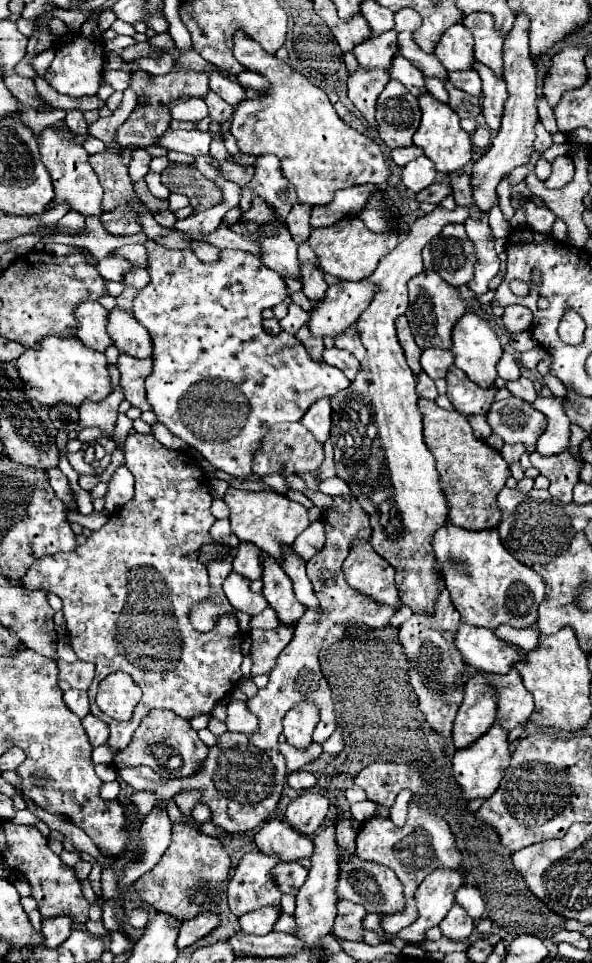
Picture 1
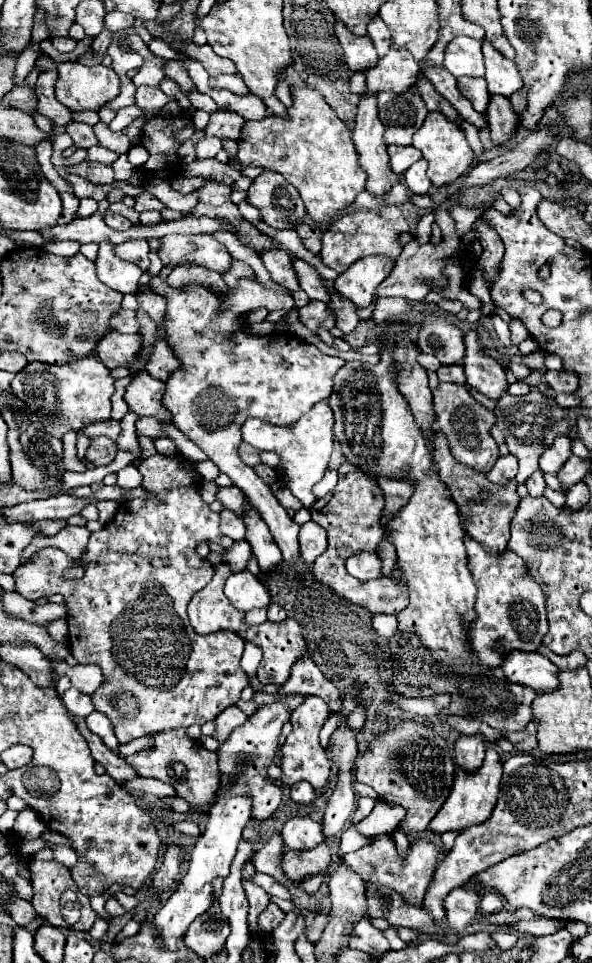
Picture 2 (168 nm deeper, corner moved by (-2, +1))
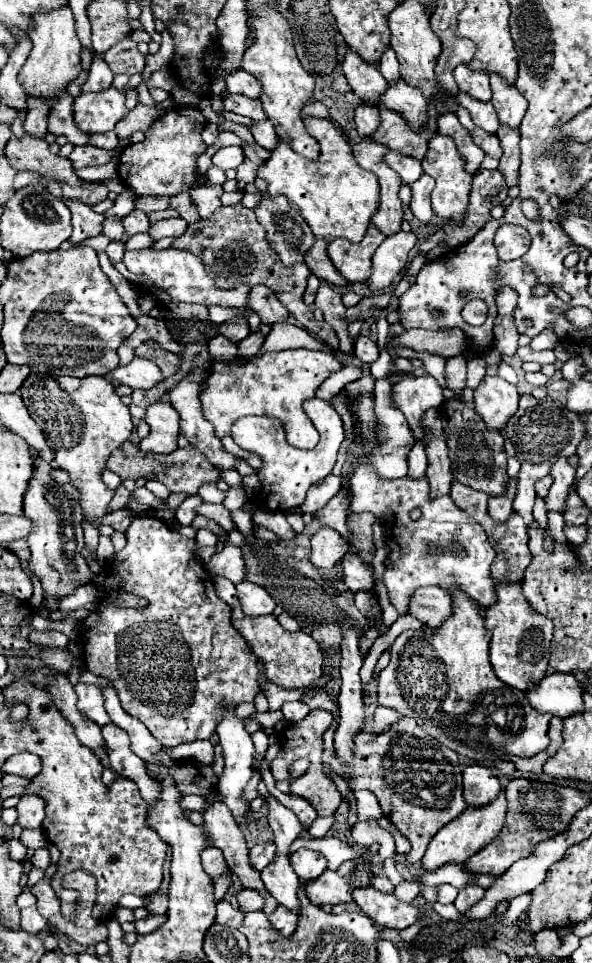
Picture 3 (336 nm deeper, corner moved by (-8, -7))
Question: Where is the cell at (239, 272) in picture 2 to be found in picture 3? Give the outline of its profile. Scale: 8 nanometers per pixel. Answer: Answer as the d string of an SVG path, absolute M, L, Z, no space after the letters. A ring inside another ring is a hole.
M254 286L250 290L248 304L252 306L252 310L260 316L262 324L266 326L282 324L290 316L288 310L282 306L282 302L276 298L276 294L272 294L272 290L268 290L266 286Z

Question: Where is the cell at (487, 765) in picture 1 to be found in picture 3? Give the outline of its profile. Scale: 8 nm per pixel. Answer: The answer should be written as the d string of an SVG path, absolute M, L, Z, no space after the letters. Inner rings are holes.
M500 792L500 796L488 806L476 808L476 810L464 810L464 814L460 818L452 820L448 826L444 826L432 838L424 858L420 860L422 866L432 872L444 864L464 864L468 858L472 858L472 854L480 852L486 846L486 842L492 842L492 838L496 838L496 834L500 834L500 830L504 826L504 816L506 816L504 792Z

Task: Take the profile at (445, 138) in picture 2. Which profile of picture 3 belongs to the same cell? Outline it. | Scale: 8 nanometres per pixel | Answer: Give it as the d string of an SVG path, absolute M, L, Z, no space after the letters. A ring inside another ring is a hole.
M436 134L430 140L426 158L422 160L422 168L428 176L432 176L436 180L436 188L432 190L432 210L434 210L434 214L444 218L444 220L452 220L456 224L462 224L464 216L466 216L468 194L470 194L470 188L472 188L472 174L464 174L464 160L460 158L452 138Z

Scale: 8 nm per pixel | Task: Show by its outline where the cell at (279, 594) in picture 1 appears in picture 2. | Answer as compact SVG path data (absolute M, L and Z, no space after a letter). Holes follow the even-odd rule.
M252 508L246 510L244 524L246 524L246 540L250 542L252 552L260 564L262 578L268 578L270 570L274 570L274 566L278 566L278 562L282 562L282 552L276 546L270 530L266 528L266 522L260 518L260 514L256 510L252 510Z

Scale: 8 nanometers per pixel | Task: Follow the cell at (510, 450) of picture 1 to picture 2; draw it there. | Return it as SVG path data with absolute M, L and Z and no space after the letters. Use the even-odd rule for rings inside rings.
M508 454L508 456L500 456L496 460L496 464L492 466L488 478L490 478L490 482L506 484L510 478L516 476L516 472L518 472L518 460L512 454Z

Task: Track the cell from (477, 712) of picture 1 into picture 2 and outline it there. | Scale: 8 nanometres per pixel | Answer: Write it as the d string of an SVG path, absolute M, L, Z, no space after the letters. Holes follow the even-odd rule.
M460 734L454 742L454 760L460 768L472 772L484 760L486 738L482 734Z

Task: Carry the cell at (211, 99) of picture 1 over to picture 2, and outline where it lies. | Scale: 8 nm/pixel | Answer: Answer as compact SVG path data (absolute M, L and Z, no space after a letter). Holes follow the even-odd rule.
M216 110L216 112L212 112L212 116L210 116L206 134L208 134L208 136L218 136L218 138L240 140L242 124L244 124L244 118L242 118L240 114Z

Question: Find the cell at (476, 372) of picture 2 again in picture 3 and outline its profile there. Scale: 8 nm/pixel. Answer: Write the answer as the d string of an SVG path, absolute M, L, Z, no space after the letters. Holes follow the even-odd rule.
M484 378L474 390L474 410L490 430L502 432L508 418L518 410L518 390L502 378Z

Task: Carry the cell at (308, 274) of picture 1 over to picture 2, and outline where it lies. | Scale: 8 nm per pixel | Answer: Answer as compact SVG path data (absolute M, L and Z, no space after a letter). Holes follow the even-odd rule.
M330 294L330 302L328 302L328 308L334 312L334 318L336 318L336 328L340 328L344 334L354 330L356 324L358 324L358 314L356 314L356 306L346 298L342 298L340 294Z

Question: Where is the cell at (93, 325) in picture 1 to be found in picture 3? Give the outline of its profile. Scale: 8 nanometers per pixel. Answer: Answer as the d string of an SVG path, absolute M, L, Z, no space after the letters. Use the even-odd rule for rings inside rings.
M134 358L126 366L118 366L110 372L120 384L126 384L134 390L150 390L164 380L160 368L148 358Z

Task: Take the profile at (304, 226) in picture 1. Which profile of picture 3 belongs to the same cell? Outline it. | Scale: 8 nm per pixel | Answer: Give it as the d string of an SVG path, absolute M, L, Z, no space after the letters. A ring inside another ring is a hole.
M316 240L314 246L310 248L310 252L306 254L306 266L310 268L310 272L316 278L320 278L332 286L348 286L348 280L342 278L338 274L338 270L332 266L332 260L326 254L326 246L328 246L326 240Z

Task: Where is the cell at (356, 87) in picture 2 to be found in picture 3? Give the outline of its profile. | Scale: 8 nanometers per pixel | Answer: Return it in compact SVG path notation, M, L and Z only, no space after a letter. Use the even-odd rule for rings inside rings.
M358 106L356 108L356 130L360 138L368 138L376 132L376 128L380 126L380 114L374 106Z

